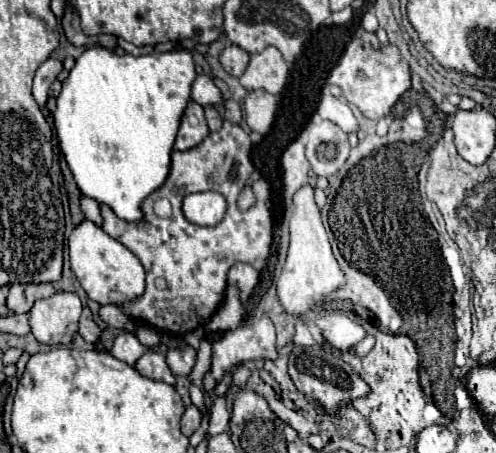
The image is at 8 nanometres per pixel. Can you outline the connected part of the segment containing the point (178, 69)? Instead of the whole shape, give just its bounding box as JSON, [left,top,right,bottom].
[54,45,196,221]

